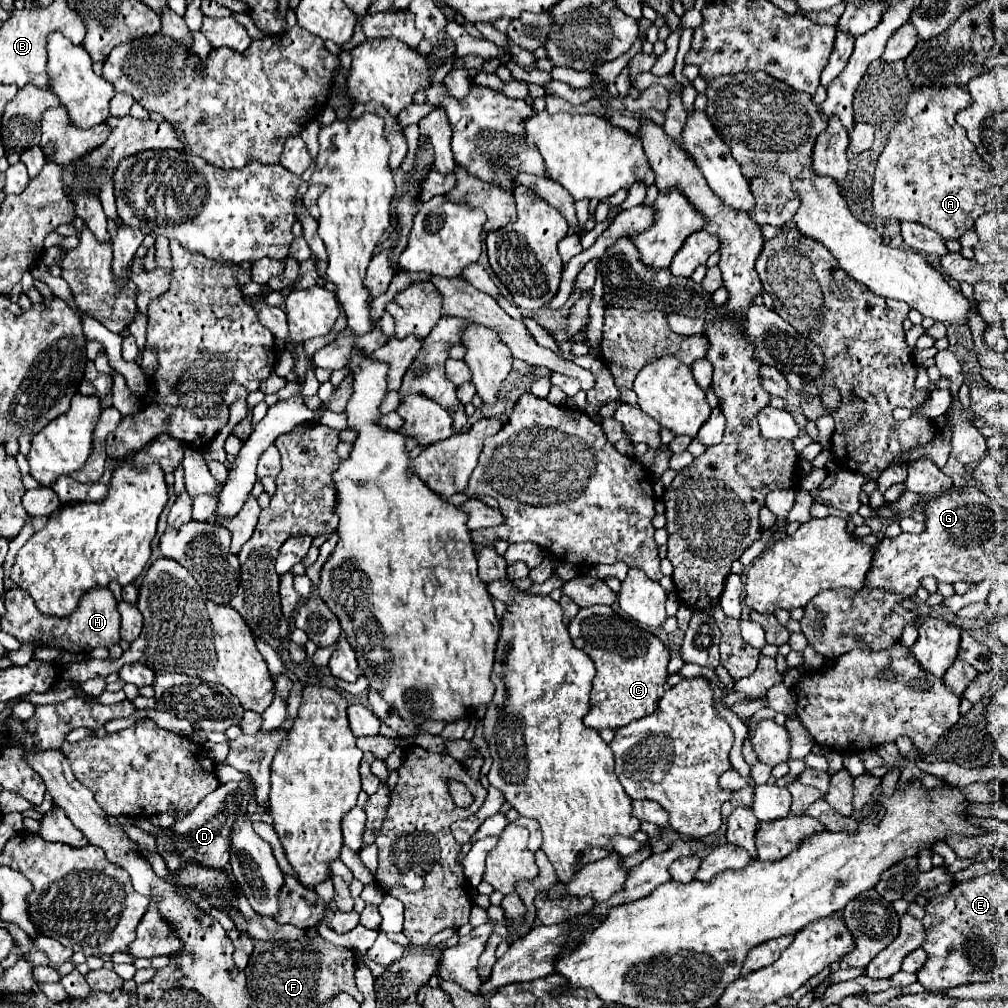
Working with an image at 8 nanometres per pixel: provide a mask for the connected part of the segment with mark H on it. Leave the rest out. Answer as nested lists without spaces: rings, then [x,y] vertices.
[[[22,589],[6,591],[6,615],[2,617],[2,631],[14,635],[20,643],[32,643],[34,647],[54,647],[68,653],[90,653],[96,647],[112,647],[120,643],[120,613],[110,589],[92,589],[80,599],[78,609],[64,619],[44,615],[36,609],[34,599]]]

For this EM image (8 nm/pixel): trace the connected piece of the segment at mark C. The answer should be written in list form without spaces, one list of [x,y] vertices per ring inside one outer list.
[[[592,605],[578,611],[568,625],[574,647],[586,651],[596,663],[596,677],[590,691],[590,711],[584,725],[592,729],[616,729],[642,719],[658,707],[668,677],[670,653],[662,641],[642,629],[632,617],[620,615],[612,607]]]

